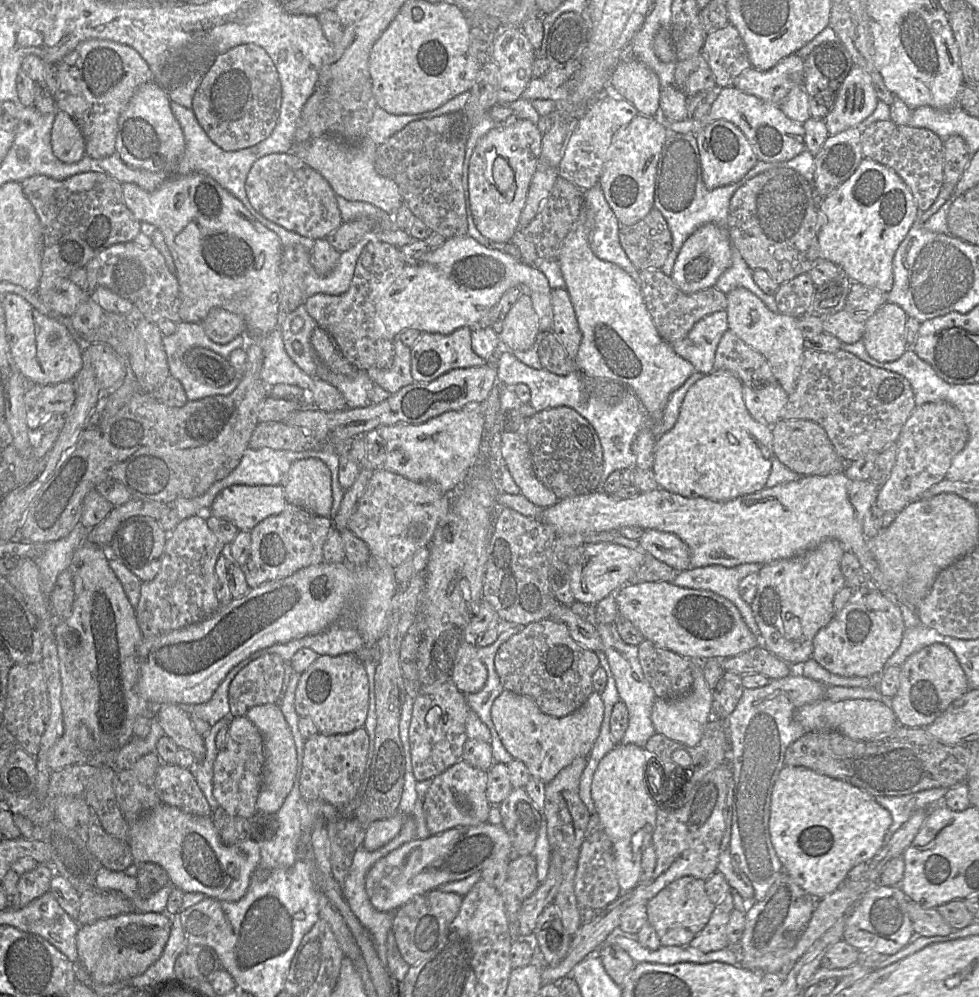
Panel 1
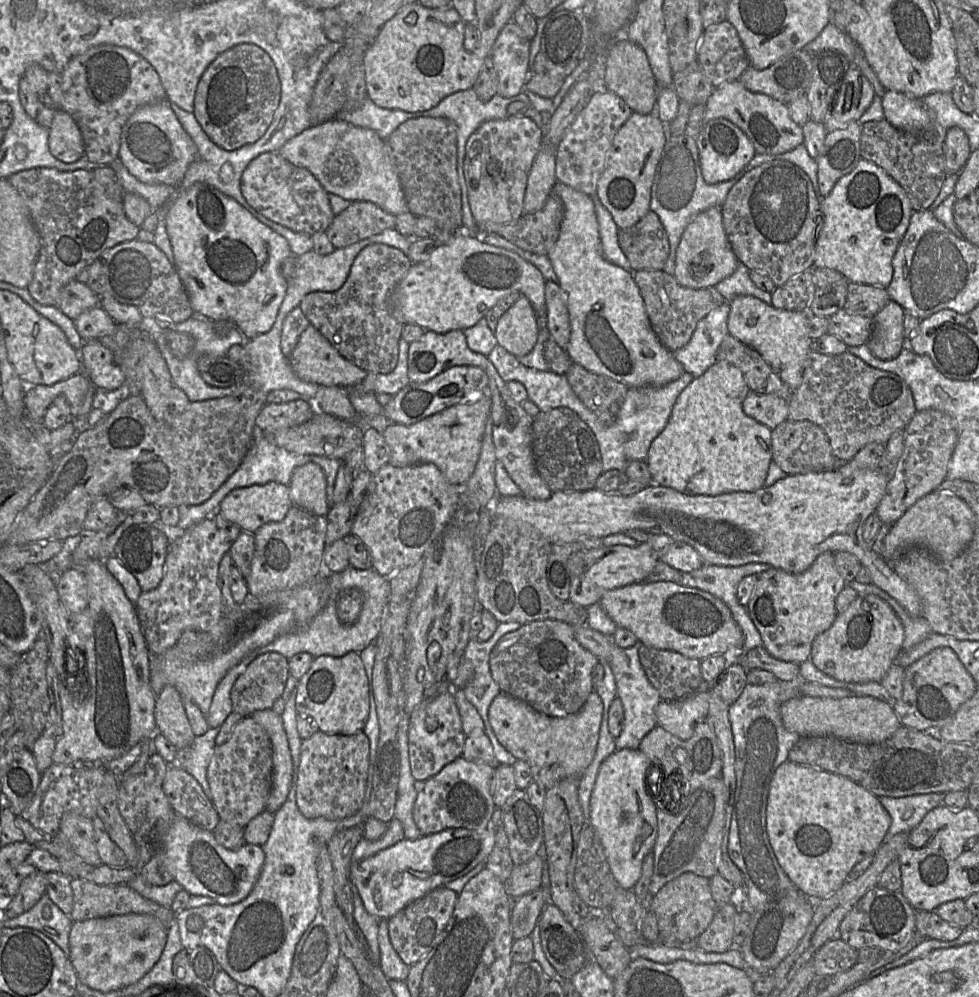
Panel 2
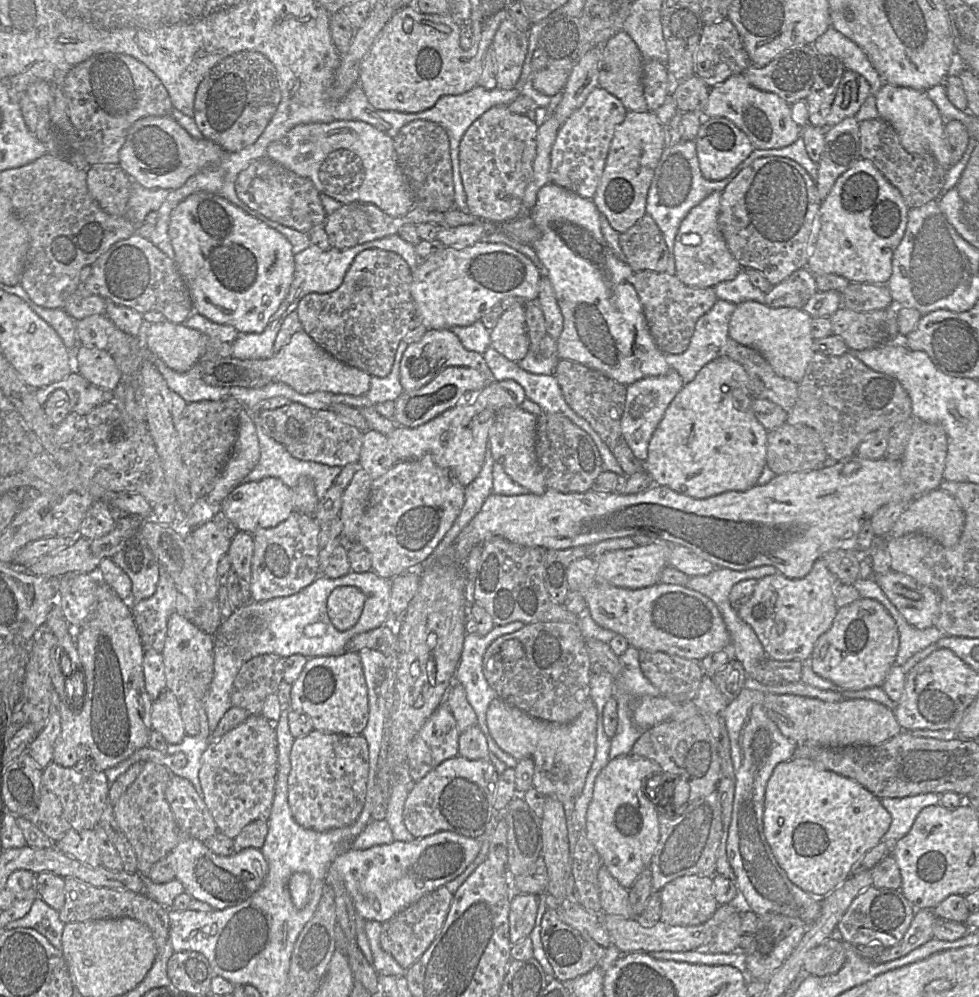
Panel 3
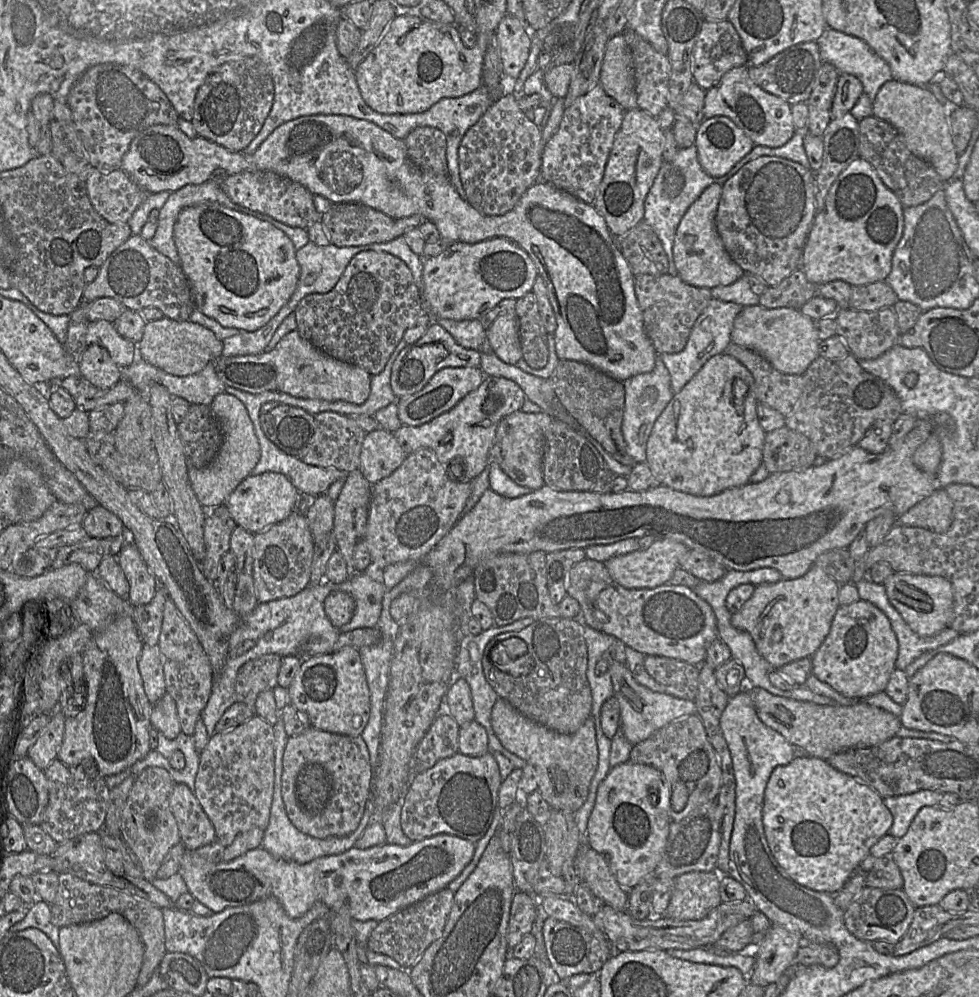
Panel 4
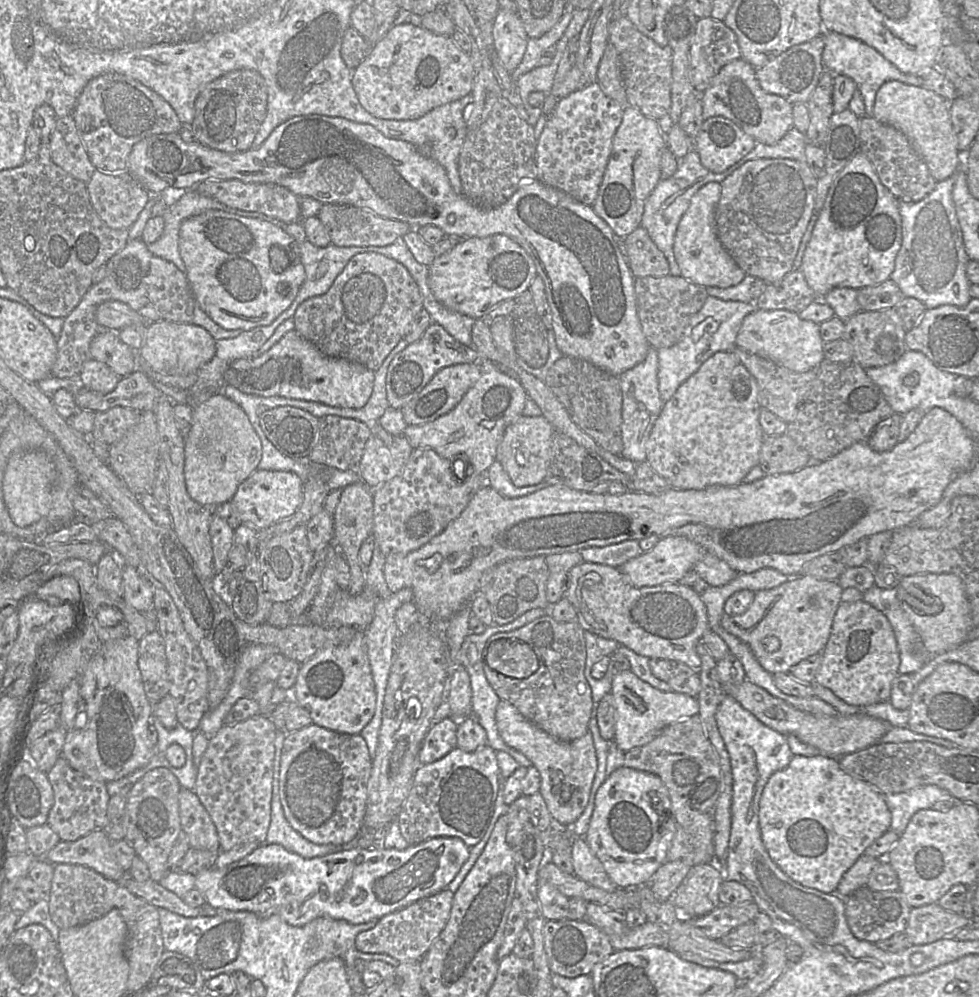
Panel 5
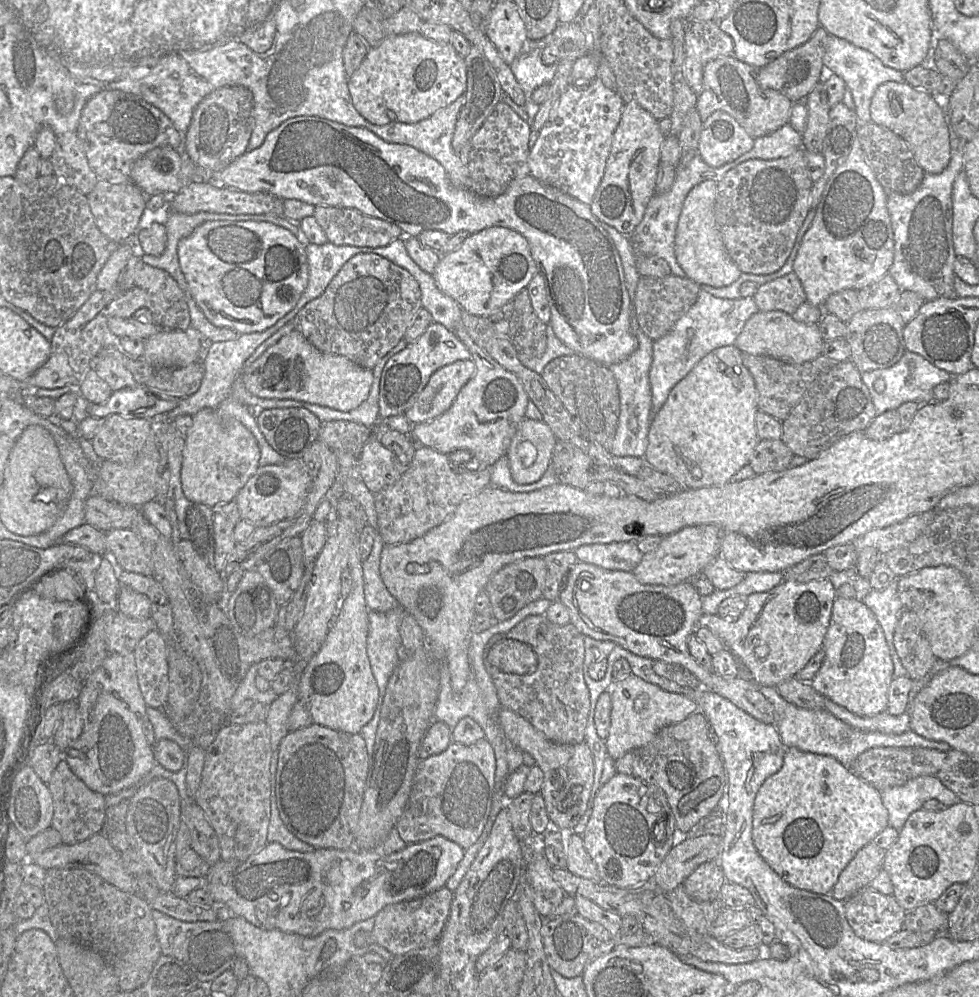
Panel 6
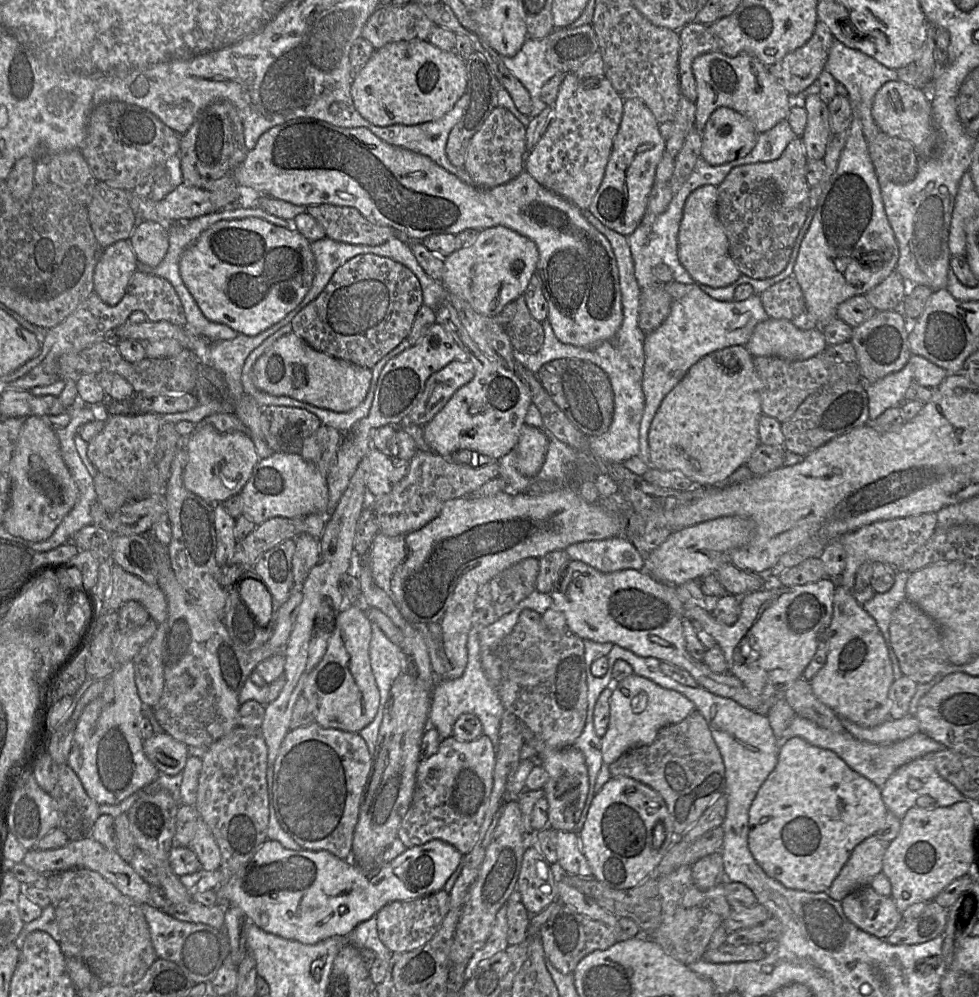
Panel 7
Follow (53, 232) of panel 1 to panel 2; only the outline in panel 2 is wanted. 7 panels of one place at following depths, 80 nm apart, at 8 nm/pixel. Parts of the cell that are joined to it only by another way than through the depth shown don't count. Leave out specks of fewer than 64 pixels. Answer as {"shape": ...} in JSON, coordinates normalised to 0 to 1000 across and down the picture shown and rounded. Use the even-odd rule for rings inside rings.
{"shape":[[[33,169],[30,171],[19,172],[11,176],[7,181],[16,189],[30,210],[31,217],[35,227],[41,237],[41,251],[36,264],[34,279],[28,288],[32,297],[41,305],[49,307],[58,307],[63,290],[73,282],[78,281],[79,276],[88,268],[91,268],[96,261],[108,250],[113,249],[122,244],[134,242],[140,239],[143,229],[136,225],[128,216],[126,201],[117,201],[108,195],[107,189],[98,182],[93,171],[80,170],[76,172],[61,172],[56,169]]]}

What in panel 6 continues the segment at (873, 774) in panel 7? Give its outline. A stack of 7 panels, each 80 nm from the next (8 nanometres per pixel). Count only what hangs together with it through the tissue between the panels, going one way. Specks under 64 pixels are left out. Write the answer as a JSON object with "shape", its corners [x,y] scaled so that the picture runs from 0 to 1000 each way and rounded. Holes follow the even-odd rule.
{"shape":[[[774,688],[776,694],[788,704],[795,716],[794,731],[803,750],[814,750],[821,754],[850,758],[869,771],[873,761],[882,754],[898,749],[942,749],[959,753],[972,751],[966,744],[947,741],[931,731],[921,736],[880,734],[870,730],[851,718],[844,711],[827,712],[817,710],[803,703],[792,689]]]}

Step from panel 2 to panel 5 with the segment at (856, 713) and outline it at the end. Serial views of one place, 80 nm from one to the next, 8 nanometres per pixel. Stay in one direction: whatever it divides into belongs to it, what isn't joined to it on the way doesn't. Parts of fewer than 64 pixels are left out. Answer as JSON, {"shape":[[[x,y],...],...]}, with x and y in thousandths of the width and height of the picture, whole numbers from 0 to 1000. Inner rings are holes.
{"shape":[[[763,681],[752,688],[740,688],[740,693],[780,727],[800,737],[811,737],[820,745],[834,749],[841,757],[850,760],[858,760],[894,747],[910,730],[905,723],[884,716],[856,716],[850,719],[818,713]]]}

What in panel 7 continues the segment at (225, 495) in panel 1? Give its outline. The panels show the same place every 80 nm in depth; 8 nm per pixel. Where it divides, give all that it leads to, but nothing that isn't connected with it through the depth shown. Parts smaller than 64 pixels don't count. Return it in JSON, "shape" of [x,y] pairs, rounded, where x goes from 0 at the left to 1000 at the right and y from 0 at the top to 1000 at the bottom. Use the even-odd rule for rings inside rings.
{"shape":[[[280,453],[266,460],[245,493],[248,516],[261,527],[280,519],[313,519],[319,515],[336,516],[334,478],[304,454]]]}

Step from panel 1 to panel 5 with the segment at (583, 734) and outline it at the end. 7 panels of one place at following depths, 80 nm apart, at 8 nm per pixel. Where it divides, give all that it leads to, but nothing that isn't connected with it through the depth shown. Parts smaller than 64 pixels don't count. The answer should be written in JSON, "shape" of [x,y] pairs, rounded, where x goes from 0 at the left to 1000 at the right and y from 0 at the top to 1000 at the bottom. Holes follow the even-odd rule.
{"shape":[[[511,702],[507,711],[507,726],[515,744],[536,757],[552,775],[551,794],[566,824],[584,828],[599,810],[610,773],[610,758],[606,739],[601,734],[583,744],[571,743],[538,722],[520,704]]]}

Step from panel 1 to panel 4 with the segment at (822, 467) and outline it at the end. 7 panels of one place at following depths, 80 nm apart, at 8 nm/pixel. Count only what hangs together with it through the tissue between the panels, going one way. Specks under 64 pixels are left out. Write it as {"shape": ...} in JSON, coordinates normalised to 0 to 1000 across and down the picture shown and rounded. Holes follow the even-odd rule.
{"shape":[[[804,426],[781,435],[778,465],[787,475],[824,470],[835,457],[828,441]]]}

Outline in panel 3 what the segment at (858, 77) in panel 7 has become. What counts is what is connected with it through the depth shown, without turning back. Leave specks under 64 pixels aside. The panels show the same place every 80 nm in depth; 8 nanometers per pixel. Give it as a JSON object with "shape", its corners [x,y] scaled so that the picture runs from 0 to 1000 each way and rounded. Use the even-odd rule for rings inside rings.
{"shape":[[[848,25],[829,46],[836,55],[852,56],[860,61],[864,70],[882,76],[889,85],[890,94],[895,95],[901,87],[903,82],[884,52],[851,26]]]}

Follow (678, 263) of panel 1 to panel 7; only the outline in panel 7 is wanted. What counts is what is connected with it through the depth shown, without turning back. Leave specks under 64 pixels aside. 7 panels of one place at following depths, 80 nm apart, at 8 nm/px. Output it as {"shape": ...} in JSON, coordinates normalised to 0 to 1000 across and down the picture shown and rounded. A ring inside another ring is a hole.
{"shape":[[[718,186],[702,199],[693,233],[693,258],[711,285],[727,289],[743,288],[758,275],[745,254],[745,242],[732,215],[732,187]]]}

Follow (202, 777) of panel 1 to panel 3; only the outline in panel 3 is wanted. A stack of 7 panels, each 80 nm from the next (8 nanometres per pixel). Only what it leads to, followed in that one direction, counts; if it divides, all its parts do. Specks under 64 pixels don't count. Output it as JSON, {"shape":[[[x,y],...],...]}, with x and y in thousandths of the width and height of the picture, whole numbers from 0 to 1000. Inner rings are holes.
{"shape":[[[189,737],[182,746],[172,746],[170,755],[174,758],[187,754],[191,759],[189,769],[174,770],[176,777],[193,782],[202,796],[206,799],[206,790],[203,781],[203,774],[207,766],[207,756],[215,746],[215,741],[205,737]]]}

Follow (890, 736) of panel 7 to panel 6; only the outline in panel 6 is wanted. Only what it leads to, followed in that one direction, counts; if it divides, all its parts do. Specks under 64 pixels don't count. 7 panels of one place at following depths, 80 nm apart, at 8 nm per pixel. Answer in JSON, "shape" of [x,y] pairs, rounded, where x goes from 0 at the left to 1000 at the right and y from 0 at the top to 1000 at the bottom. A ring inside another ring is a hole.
{"shape":[[[843,700],[842,704],[843,711],[851,718],[880,734],[921,736],[930,731],[931,717],[926,714],[913,718],[904,712],[890,719],[880,719],[868,714],[848,701]]]}

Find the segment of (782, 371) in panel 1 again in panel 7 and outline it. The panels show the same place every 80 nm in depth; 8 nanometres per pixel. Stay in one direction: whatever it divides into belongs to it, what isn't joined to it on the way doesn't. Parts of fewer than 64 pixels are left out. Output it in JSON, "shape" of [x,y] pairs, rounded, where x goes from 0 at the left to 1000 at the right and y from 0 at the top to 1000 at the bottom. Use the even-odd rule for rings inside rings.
{"shape":[[[789,320],[774,324],[762,350],[769,358],[793,357],[804,361],[824,361],[843,352],[845,344],[839,329],[818,331],[808,321]]]}

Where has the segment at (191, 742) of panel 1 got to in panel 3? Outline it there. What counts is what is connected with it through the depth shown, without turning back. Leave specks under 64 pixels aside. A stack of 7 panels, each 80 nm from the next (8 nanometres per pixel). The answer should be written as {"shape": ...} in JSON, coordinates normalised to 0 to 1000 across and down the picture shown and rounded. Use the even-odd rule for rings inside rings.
{"shape":[[[173,691],[155,704],[154,727],[172,746],[182,746],[190,737],[182,702]]]}

